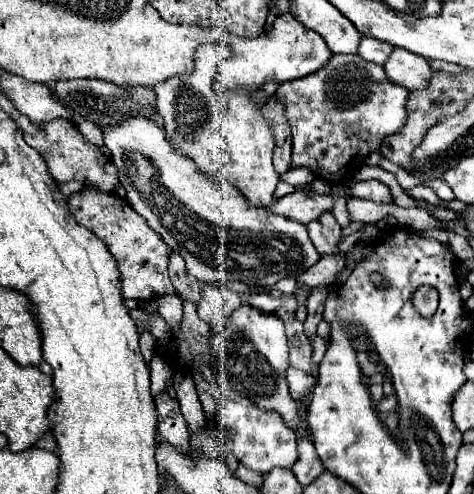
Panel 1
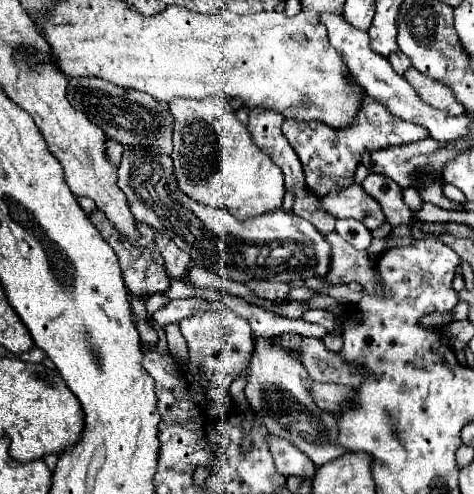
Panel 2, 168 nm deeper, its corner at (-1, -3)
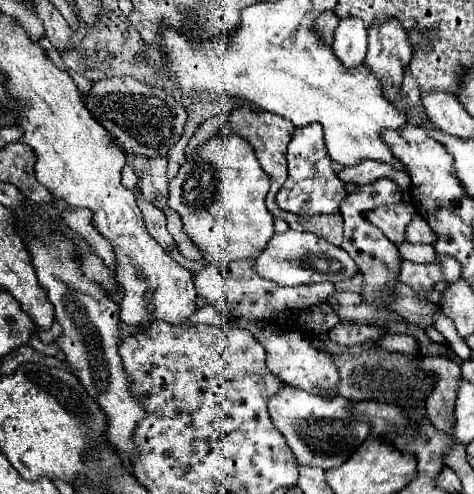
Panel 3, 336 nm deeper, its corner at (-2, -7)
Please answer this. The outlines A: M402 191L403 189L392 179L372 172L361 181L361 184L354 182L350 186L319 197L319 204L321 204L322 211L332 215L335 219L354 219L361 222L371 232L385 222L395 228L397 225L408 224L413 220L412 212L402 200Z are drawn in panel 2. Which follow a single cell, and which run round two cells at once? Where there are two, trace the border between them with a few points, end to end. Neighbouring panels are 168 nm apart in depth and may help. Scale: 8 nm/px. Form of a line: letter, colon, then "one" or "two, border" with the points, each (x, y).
A: two, border (361, 184), (360, 186), (379, 205), (386, 221)

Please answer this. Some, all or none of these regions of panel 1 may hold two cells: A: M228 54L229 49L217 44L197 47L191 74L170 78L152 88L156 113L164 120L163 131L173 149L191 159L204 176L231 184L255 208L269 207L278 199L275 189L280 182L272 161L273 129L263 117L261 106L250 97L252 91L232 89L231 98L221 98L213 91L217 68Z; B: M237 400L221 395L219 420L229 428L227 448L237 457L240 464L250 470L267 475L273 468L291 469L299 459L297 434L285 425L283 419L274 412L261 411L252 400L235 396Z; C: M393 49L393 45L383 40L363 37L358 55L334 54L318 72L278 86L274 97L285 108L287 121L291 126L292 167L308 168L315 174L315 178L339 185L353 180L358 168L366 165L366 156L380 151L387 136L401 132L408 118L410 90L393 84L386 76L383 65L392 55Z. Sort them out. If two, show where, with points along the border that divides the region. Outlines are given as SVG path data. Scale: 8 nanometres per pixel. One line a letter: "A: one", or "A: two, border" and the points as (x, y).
A: one
B: one
C: two, border (358, 55), (370, 61), (382, 65)

